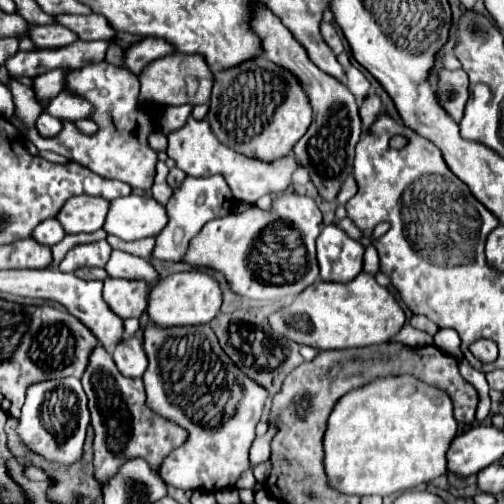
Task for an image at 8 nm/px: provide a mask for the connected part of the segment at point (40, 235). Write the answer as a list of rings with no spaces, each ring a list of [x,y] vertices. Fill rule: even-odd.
[[[48,218],[48,220],[42,220],[34,232],[32,232],[32,238],[44,246],[54,246],[58,244],[62,238],[66,236],[66,232],[62,230],[60,222],[54,220],[54,218]]]

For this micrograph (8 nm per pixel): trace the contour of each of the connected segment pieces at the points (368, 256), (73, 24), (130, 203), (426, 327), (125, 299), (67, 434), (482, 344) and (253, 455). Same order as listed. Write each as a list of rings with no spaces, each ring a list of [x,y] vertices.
[[[368,246],[364,252],[364,272],[370,272],[370,274],[378,272],[378,254],[374,246]]]
[[[60,14],[54,18],[58,24],[72,30],[80,40],[108,40],[116,34],[112,26],[106,22],[106,18],[100,18],[98,14],[90,14],[90,16]]]
[[[130,194],[110,202],[110,210],[102,228],[108,234],[132,242],[146,236],[158,236],[166,226],[166,222],[168,216],[164,206],[160,206],[150,196],[142,198]]]
[[[414,314],[414,316],[410,318],[410,324],[412,324],[414,328],[418,328],[418,330],[428,332],[428,334],[436,334],[436,332],[438,332],[438,326],[436,326],[430,318],[426,318],[426,316],[422,316],[422,314]]]
[[[106,278],[102,298],[108,308],[124,318],[138,318],[146,308],[146,292],[148,284],[142,280],[116,280]]]
[[[78,378],[44,380],[44,382],[30,384],[26,388],[26,402],[18,418],[16,434],[30,452],[42,456],[44,460],[62,466],[72,466],[82,460],[88,422],[90,422],[90,414],[86,406],[86,394]]]
[[[480,339],[470,345],[472,354],[482,363],[492,363],[498,357],[496,343],[488,339]]]
[[[270,426],[270,430],[262,436],[262,438],[256,438],[252,448],[250,448],[250,464],[252,466],[258,466],[262,462],[266,462],[270,458],[270,440],[274,436],[274,426]]]

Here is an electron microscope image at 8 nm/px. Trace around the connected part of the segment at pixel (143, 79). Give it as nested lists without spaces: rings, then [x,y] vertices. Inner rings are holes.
[[[170,54],[164,58],[158,58],[146,66],[138,74],[140,80],[140,98],[146,104],[160,102],[162,106],[178,106],[178,104],[206,104],[210,100],[210,86],[212,86],[212,72],[206,66],[204,58],[200,54]],[[182,58],[184,58],[184,68],[182,68]]]

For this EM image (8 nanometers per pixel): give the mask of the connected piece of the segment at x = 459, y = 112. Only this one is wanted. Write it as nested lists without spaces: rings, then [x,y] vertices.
[[[446,70],[438,72],[434,86],[438,104],[452,116],[454,122],[460,122],[464,116],[464,106],[468,102],[468,76],[464,70]]]

